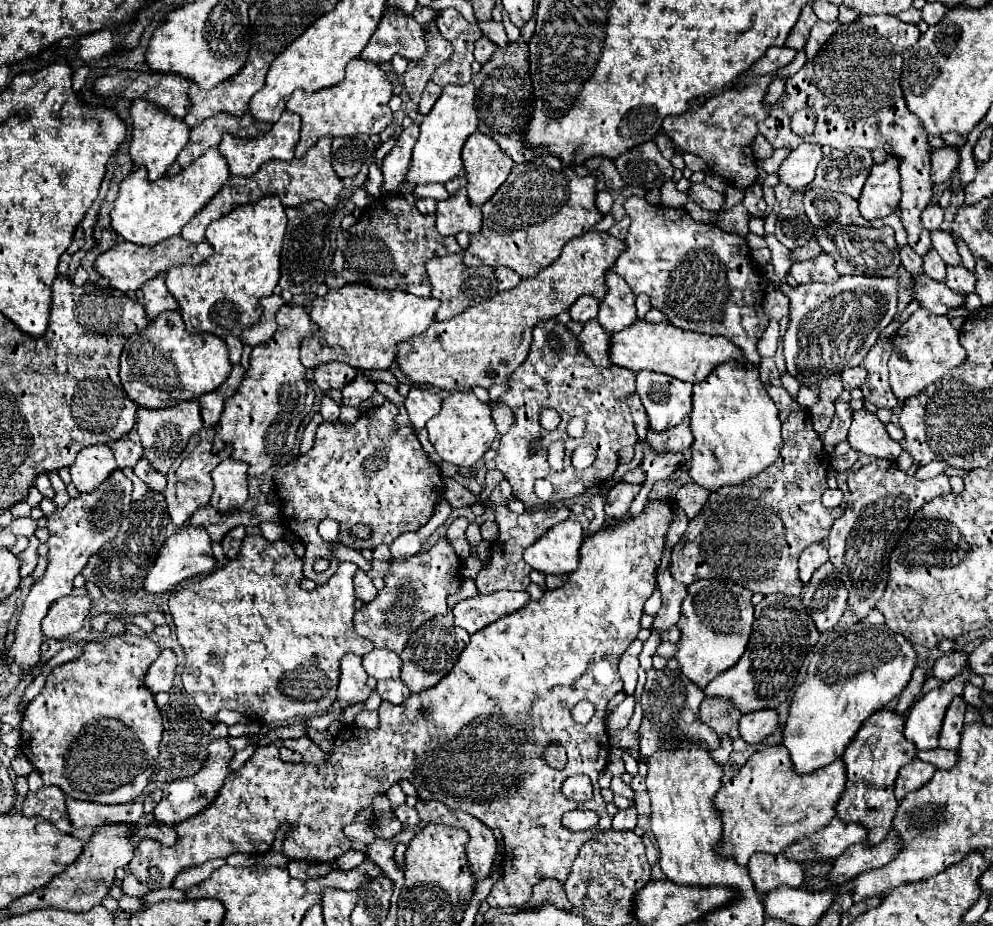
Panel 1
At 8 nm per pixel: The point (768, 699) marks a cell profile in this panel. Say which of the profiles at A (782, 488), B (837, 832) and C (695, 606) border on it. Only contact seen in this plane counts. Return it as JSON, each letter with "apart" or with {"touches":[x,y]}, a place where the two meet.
{"A":{"touches":[783,593]},"B":"apart","C":{"touches":[741,654]}}

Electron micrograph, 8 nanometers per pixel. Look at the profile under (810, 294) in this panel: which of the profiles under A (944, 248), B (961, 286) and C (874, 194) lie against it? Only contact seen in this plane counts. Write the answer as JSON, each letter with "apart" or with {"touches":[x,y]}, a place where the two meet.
{"A":"apart","B":"apart","C":"apart"}

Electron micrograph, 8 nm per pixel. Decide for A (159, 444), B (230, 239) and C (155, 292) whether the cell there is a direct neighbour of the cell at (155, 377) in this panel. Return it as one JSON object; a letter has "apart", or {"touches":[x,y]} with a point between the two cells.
{"A":{"touches":[167,406]},"B":{"touches":[196,333]},"C":{"touches":[164,311]}}

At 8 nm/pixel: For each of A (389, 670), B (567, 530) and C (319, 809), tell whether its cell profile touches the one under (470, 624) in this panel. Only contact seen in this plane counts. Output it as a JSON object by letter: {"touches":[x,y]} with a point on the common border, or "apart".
{"A":"apart","B":"apart","C":{"touches":[501,618]}}

